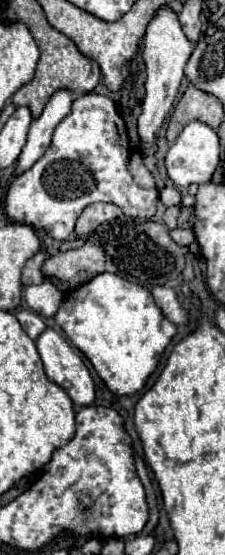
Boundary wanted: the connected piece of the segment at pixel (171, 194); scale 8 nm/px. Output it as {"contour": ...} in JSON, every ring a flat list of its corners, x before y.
{"contour":[[163,187,161,191,159,191,159,199,163,201,163,205,179,205,181,203,181,195,179,195,179,191,175,189,175,187]]}

